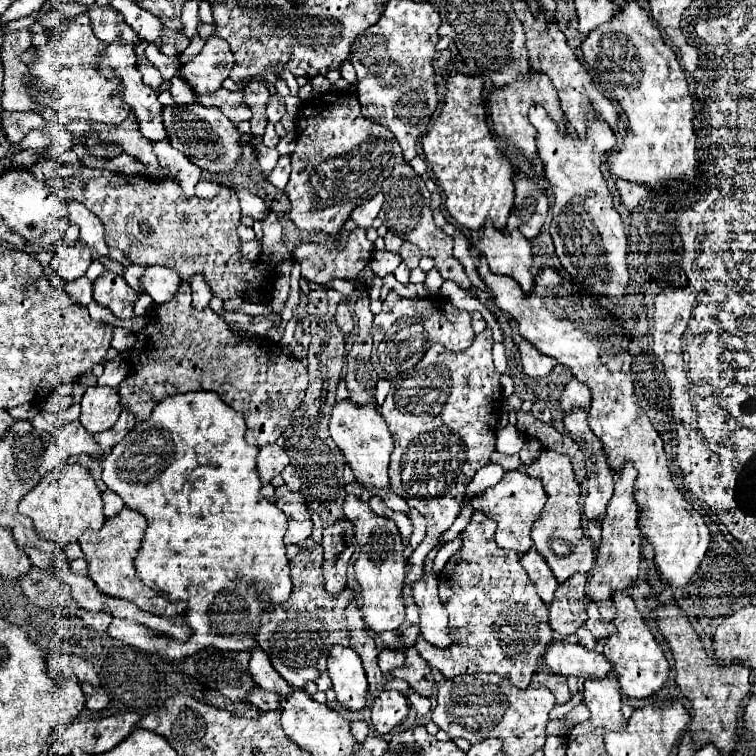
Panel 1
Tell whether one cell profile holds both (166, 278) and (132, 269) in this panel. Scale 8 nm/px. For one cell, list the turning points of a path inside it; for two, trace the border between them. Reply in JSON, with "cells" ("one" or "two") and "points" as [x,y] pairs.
{"cells":"two","points":[[144,292],[144,290],[140,287],[139,278],[140,275],[144,274],[145,267]]}

